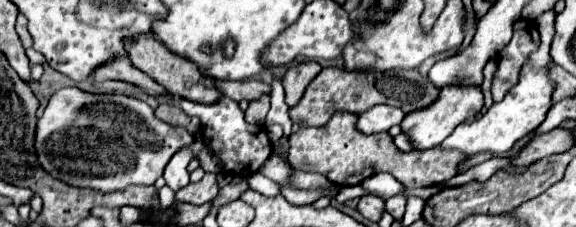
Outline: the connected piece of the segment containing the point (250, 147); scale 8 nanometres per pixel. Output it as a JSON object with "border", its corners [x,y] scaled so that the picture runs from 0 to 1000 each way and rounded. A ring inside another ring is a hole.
{"border":[[[392,423],[378,458],[344,458],[344,449],[330,449],[330,441],[313,441],[313,476],[326,511],[344,511],[347,520],[351,608],[361,634],[361,652],[382,687],[389,758],[434,775],[469,696],[472,626],[465,617],[462,573],[455,555],[431,546],[424,529],[424,493],[417,485],[413,449],[396,441]]]}

